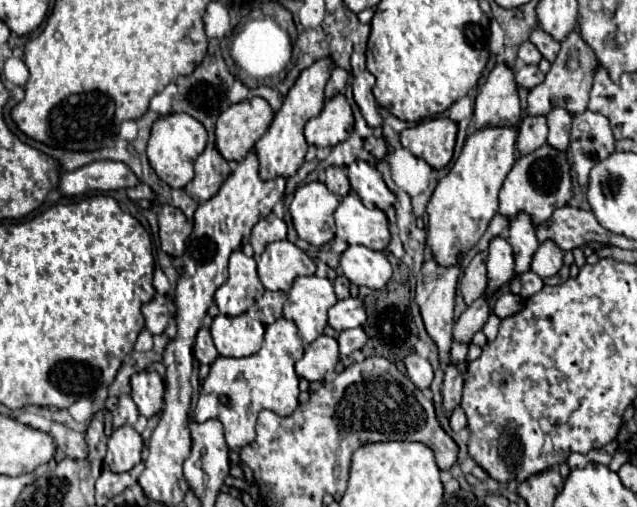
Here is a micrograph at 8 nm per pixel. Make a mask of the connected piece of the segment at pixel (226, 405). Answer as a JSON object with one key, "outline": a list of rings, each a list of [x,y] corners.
{"outline":[[[279,318],[265,328],[265,342],[257,354],[247,358],[217,356],[211,364],[209,376],[203,380],[199,400],[193,410],[195,422],[207,422],[211,418],[225,426],[225,440],[233,452],[255,440],[255,420],[261,410],[271,410],[279,416],[289,416],[297,408],[299,376],[295,374],[295,362],[303,356],[303,340],[293,320]]]}

